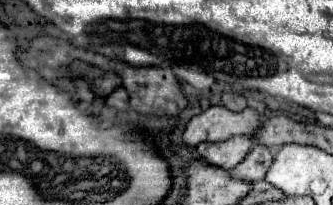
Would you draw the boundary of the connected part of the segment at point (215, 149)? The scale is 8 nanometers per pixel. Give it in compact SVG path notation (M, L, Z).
M243 135L243 137L231 137L221 143L201 143L197 151L207 163L221 167L221 169L231 169L243 161L251 145L253 145L251 139Z

